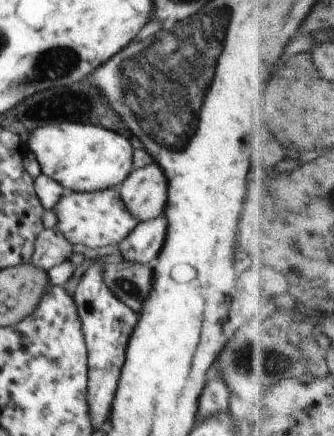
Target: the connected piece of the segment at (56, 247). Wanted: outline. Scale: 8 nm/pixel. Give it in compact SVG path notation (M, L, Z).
M45 228L37 236L32 263L35 267L48 272L55 265L68 261L72 249L73 245L63 235L57 233L56 229Z

